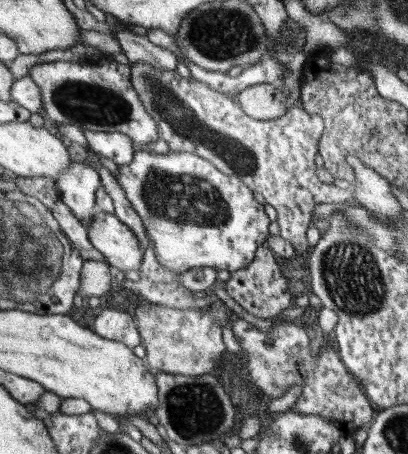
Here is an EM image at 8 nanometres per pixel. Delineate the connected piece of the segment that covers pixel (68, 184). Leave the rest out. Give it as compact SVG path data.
M87 160L83 164L71 162L71 166L57 176L55 184L63 204L67 204L73 218L77 218L81 226L89 226L95 212L99 212L95 202L95 192L101 186L99 176L89 166L89 162Z

